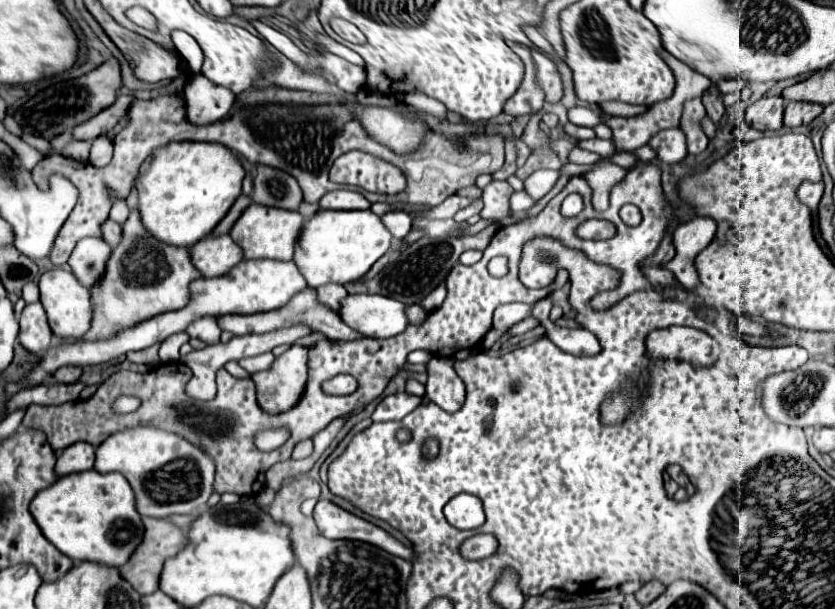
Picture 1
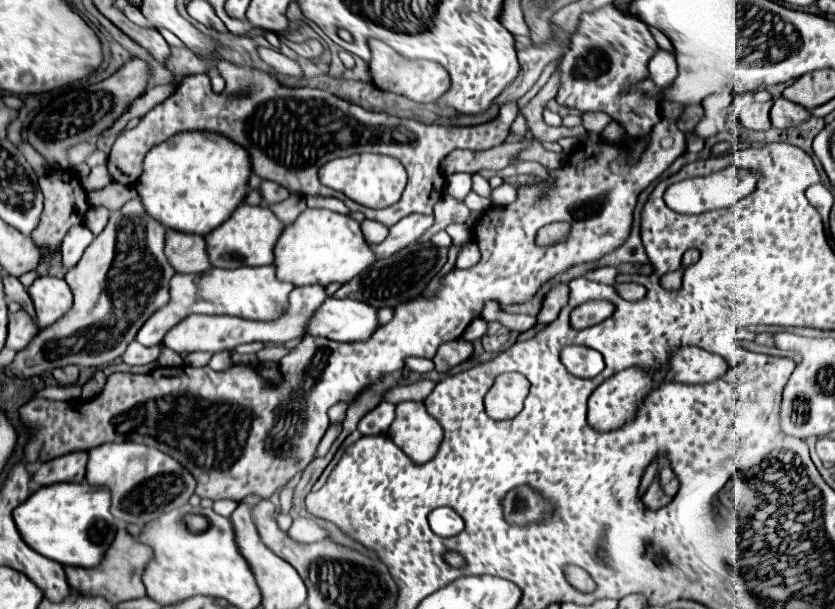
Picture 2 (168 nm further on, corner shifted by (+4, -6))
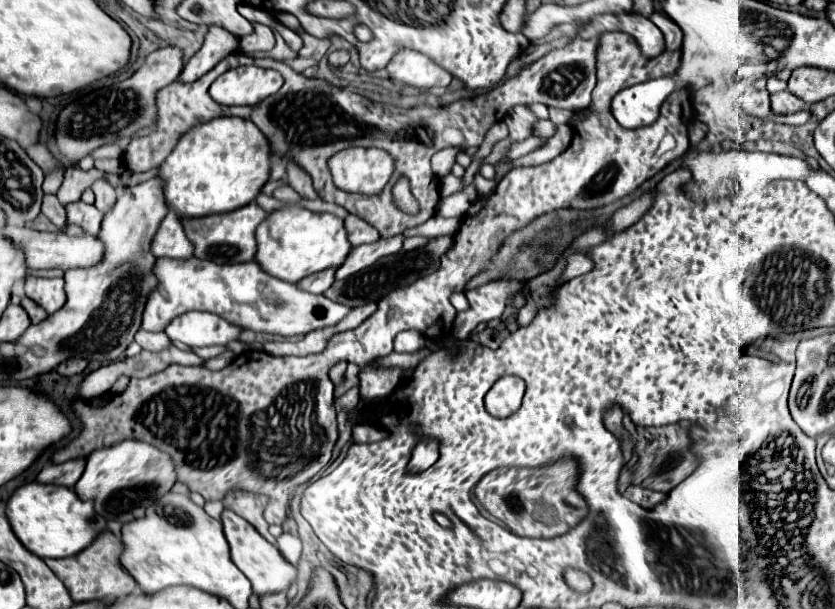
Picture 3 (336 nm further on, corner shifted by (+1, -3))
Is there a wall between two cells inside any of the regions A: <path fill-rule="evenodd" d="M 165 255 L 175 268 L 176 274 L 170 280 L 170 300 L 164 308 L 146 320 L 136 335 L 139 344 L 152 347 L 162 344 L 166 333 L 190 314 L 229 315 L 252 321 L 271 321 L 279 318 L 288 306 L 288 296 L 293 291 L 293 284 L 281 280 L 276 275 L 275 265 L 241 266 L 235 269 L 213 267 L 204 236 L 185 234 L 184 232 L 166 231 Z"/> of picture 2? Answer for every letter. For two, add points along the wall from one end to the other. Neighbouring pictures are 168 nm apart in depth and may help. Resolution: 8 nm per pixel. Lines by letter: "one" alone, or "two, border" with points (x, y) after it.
A: two, border (213, 268), (203, 273), (176, 273)

